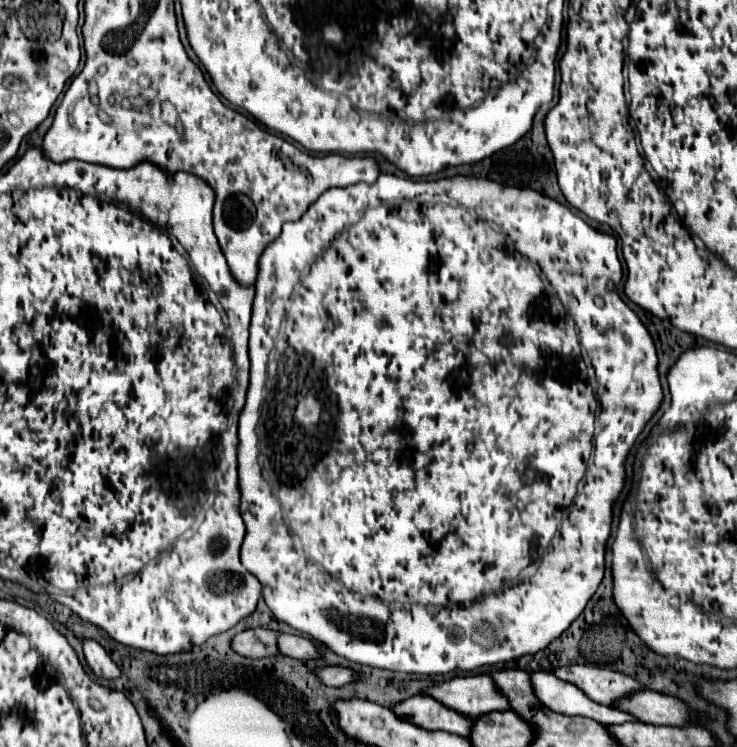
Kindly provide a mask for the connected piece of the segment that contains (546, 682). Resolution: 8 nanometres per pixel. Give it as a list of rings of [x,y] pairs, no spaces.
[[[532,672],[532,682],[536,686],[536,696],[540,696],[540,702],[554,712],[566,716],[586,716],[606,726],[636,722],[636,718],[628,712],[616,710],[614,706],[596,704],[576,684],[560,680],[552,672]]]

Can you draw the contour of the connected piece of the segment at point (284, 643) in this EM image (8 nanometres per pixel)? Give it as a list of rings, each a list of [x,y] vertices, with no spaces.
[[[278,634],[280,652],[298,660],[320,660],[322,650],[314,646],[314,642],[306,636],[292,636],[292,634]]]

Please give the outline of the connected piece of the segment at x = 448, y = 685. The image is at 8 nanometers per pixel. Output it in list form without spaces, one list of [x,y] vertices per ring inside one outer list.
[[[488,674],[454,676],[448,682],[428,688],[424,694],[436,696],[448,708],[468,712],[468,716],[482,716],[490,712],[504,712],[510,708],[508,698],[498,690],[496,682]]]

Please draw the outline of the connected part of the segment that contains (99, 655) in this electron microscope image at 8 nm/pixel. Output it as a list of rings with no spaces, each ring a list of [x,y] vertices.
[[[84,640],[84,656],[90,666],[90,670],[104,680],[116,680],[120,678],[120,668],[112,662],[112,658],[106,654],[106,650],[94,642],[94,640]]]

